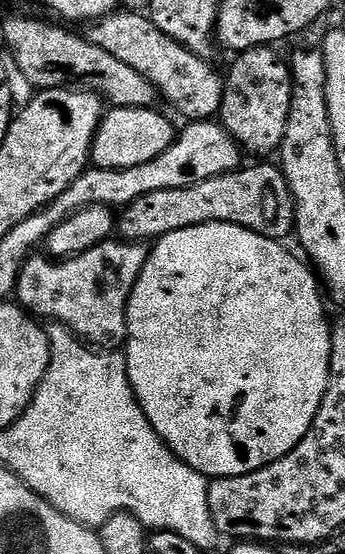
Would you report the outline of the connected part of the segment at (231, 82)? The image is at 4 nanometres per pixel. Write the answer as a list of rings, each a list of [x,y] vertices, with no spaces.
[[[274,47],[251,48],[247,52],[238,53],[231,64],[231,69],[225,72],[223,82],[223,101],[219,107],[218,123],[234,138],[244,153],[252,152],[255,158],[267,158],[278,153],[283,147],[285,138],[285,122],[291,109],[291,69],[286,59],[275,53]]]

